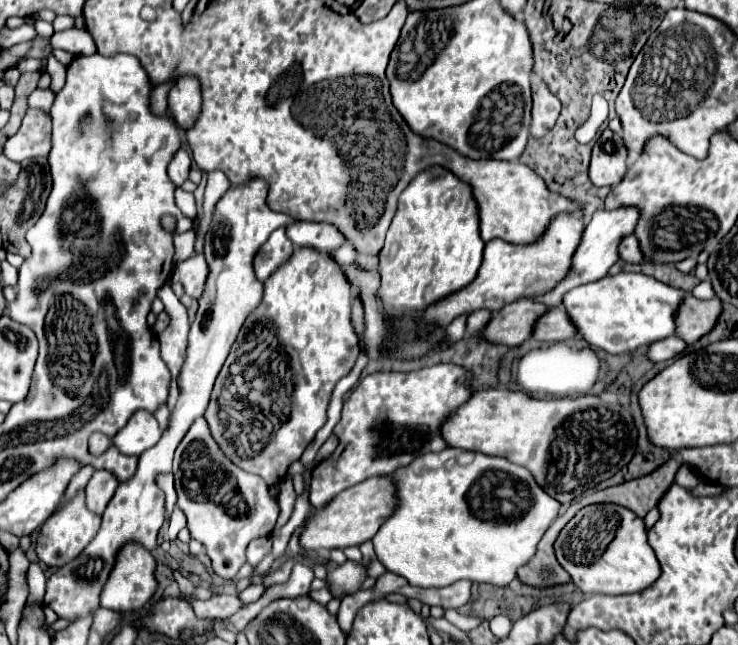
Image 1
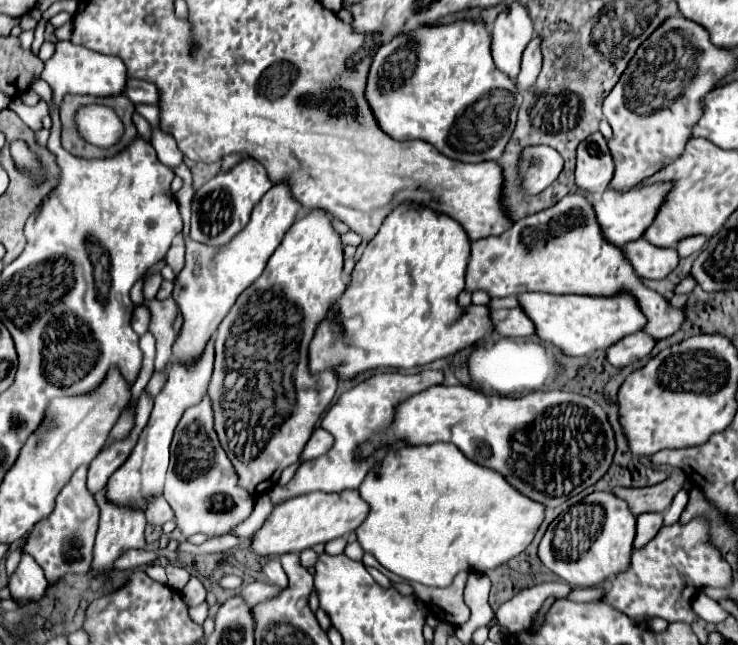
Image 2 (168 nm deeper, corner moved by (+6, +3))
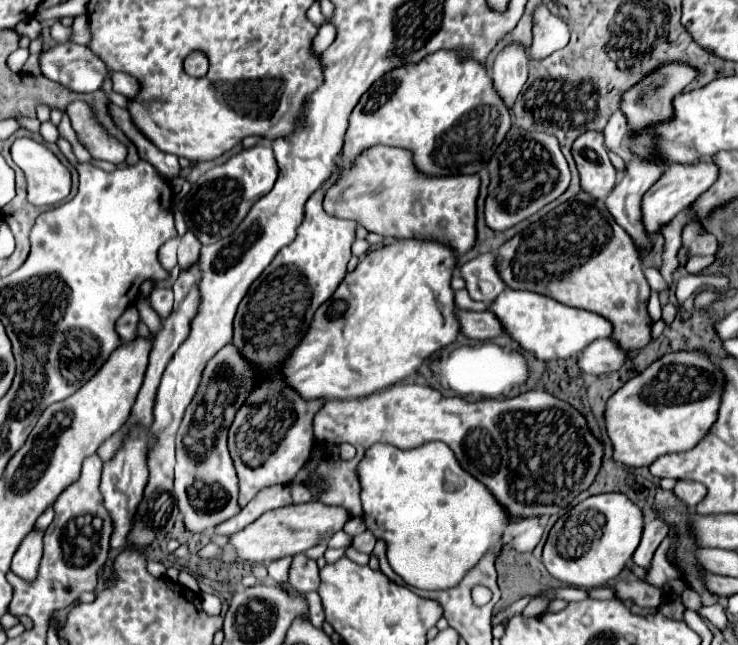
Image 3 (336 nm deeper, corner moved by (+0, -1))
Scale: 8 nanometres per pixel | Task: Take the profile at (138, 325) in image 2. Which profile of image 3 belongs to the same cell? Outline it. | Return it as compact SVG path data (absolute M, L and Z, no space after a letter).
M129 306L125 314L117 320L117 334L123 338L123 342L131 342L137 338L137 324L139 324L139 312L135 306Z

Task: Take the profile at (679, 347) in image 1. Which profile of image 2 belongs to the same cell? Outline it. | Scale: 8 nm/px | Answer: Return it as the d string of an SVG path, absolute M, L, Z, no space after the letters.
M633 332L629 336L623 336L621 340L617 340L617 344L609 346L605 350L605 360L615 366L615 368L623 368L629 362L637 362L645 356L649 356L649 352L653 350L653 338L645 332Z

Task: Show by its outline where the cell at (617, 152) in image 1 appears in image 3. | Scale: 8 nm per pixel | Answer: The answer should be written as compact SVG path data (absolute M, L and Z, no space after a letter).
M585 132L573 142L573 158L581 176L581 190L603 200L615 186L615 168L603 146L601 132Z

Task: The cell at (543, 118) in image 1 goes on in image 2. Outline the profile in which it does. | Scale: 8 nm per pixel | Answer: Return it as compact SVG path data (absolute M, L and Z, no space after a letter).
M535 34L533 40L527 44L525 52L523 52L523 62L521 62L521 72L517 76L517 84L525 90L529 86L533 86L533 80L537 80L539 72L541 72L541 36Z

